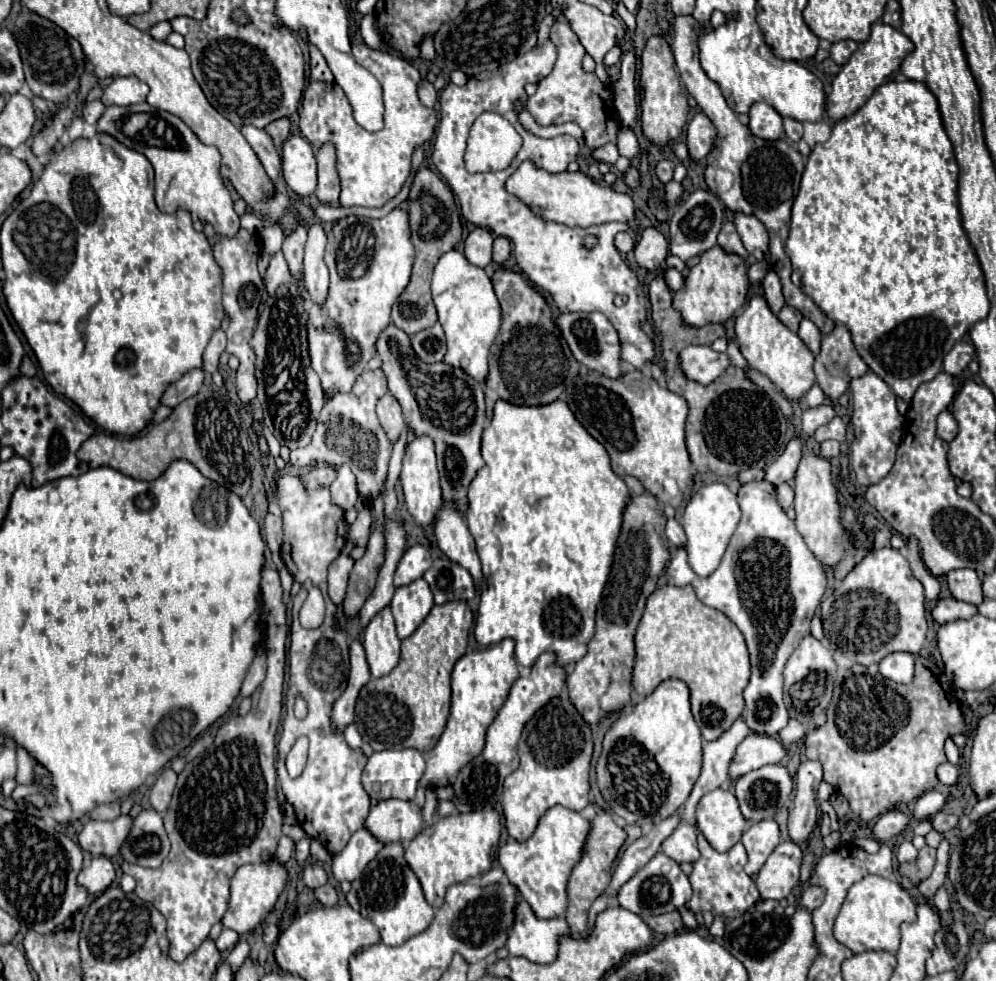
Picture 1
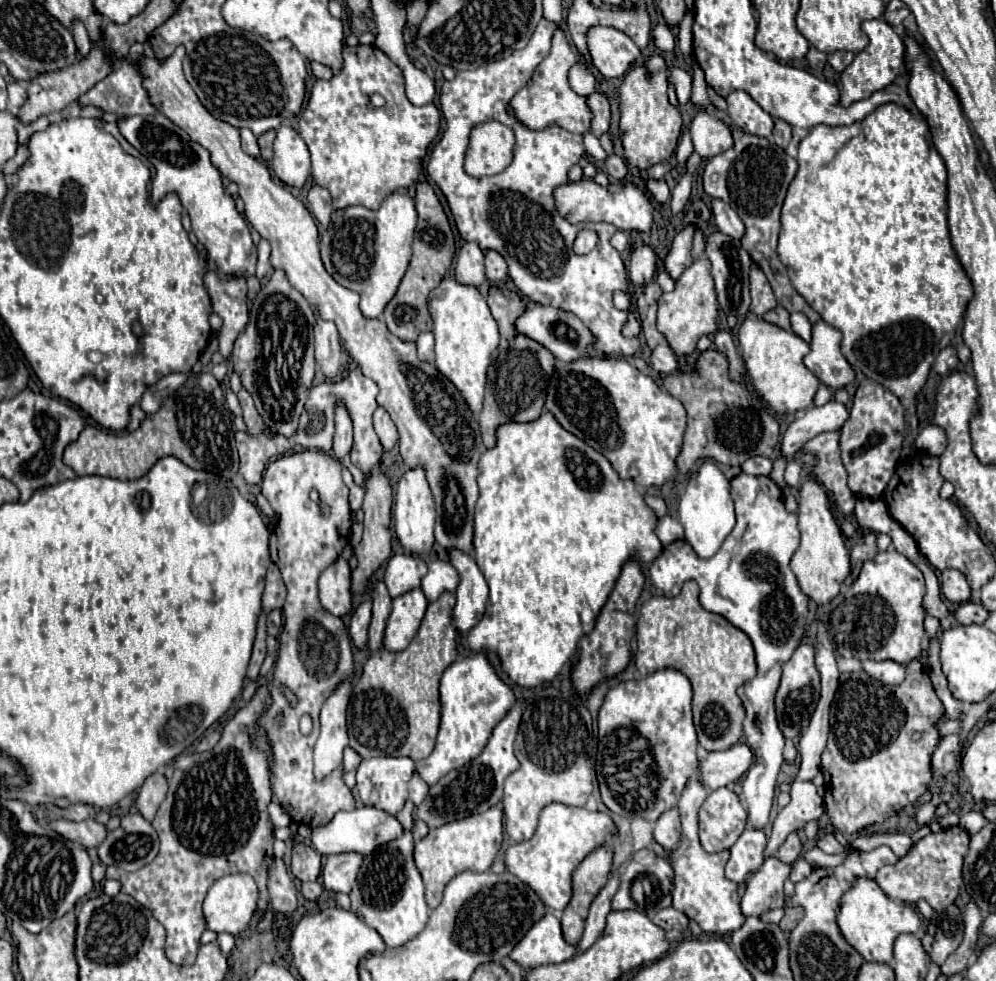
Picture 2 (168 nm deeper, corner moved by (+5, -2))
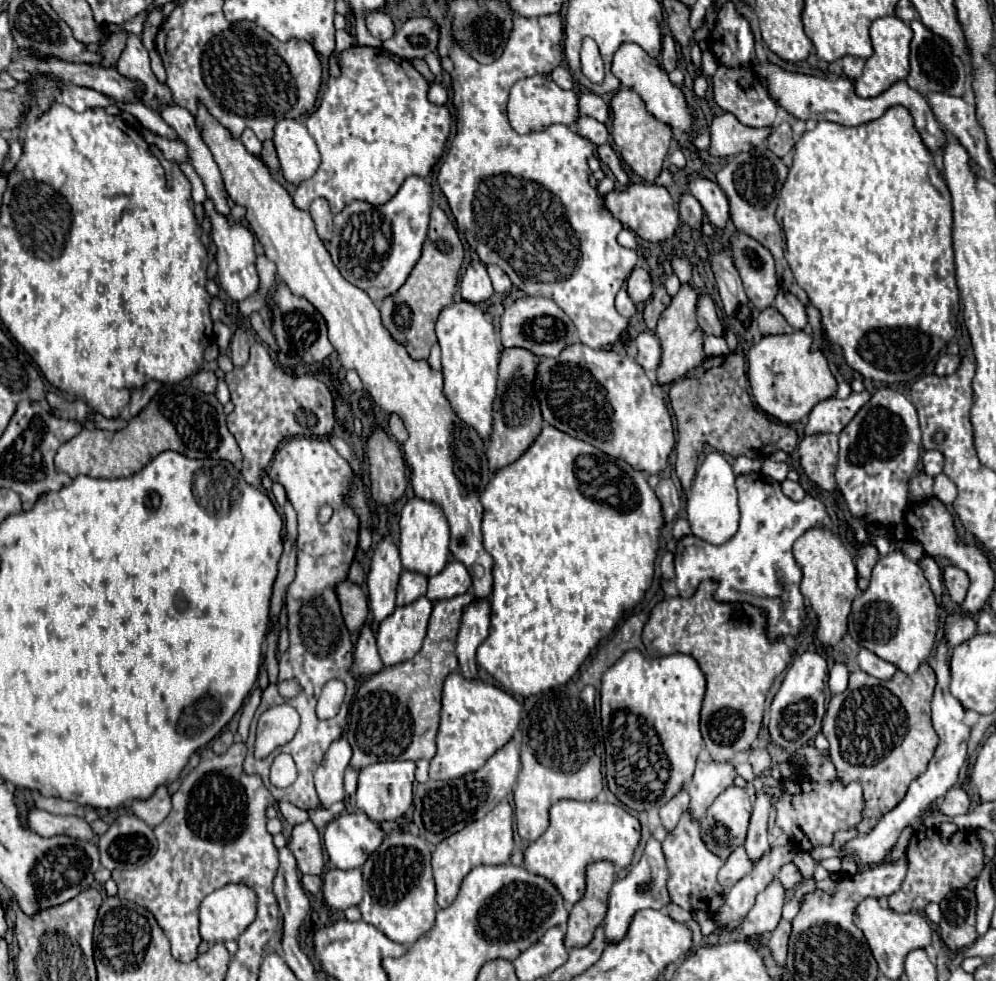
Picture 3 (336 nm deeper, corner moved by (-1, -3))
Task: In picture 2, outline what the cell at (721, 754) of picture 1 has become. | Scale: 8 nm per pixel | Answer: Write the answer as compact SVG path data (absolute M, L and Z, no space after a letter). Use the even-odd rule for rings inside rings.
M693 778L687 788L683 790L683 796L679 800L679 812L681 812L681 840L677 848L665 850L667 862L675 870L673 876L673 908L681 910L687 918L695 920L701 930L709 934L731 934L735 928L741 928L743 924L743 914L739 906L739 884L729 882L723 874L725 864L729 860L729 852L725 854L707 854L697 836L697 810L707 798L707 790L703 784Z

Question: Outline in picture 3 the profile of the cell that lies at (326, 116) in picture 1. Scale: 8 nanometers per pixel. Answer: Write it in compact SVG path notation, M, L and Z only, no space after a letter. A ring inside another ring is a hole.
M383 47L343 51L341 77L329 77L321 105L305 123L321 151L321 165L311 179L297 187L295 205L309 209L317 197L325 197L333 213L343 211L353 201L383 205L407 177L427 177L443 155L451 129L449 109L429 103L427 87L429 83L407 59Z

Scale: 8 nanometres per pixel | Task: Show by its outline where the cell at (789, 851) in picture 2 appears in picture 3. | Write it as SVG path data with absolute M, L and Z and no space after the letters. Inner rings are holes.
M791 861L791 863L785 863L783 867L781 867L781 871L779 871L779 875L777 875L777 879L785 885L785 889L791 889L793 885L797 885L803 877L801 877L801 871L799 871L799 867Z

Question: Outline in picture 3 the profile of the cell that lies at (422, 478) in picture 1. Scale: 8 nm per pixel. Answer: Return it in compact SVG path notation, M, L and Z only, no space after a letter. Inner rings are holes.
M413 497L405 503L401 511L399 527L401 527L399 553L401 553L403 567L409 571L419 571L427 577L437 575L445 567L449 555L449 525L441 507L433 501Z

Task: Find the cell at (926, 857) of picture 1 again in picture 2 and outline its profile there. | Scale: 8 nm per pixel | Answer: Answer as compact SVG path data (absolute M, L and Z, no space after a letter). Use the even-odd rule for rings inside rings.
M961 826L945 828L937 834L929 834L915 842L911 850L897 862L883 866L877 872L877 884L891 900L901 900L907 904L915 904L917 900L927 900L933 910L941 912L949 904L955 902L961 882L963 882L963 860L969 848L969 832Z

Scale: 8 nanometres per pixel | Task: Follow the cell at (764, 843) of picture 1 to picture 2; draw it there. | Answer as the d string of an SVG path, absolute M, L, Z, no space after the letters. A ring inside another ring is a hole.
M747 828L729 848L731 856L725 866L727 880L741 884L751 872L755 872L763 864L765 844L767 844L767 836L761 830Z

